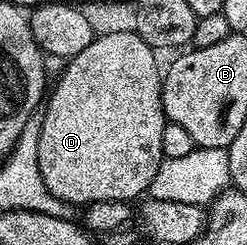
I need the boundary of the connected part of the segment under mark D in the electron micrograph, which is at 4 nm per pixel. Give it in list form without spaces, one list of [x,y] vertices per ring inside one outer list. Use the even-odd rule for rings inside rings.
[[[134,30],[111,31],[108,35],[92,38],[91,43],[81,53],[71,56],[67,67],[63,71],[63,76],[59,80],[54,80],[49,94],[45,99],[45,110],[43,114],[43,124],[40,133],[39,165],[41,177],[47,186],[49,193],[53,197],[59,198],[65,203],[72,205],[90,205],[92,203],[121,203],[124,201],[138,200],[150,188],[153,177],[157,177],[157,169],[164,161],[163,150],[161,149],[161,129],[165,122],[163,113],[163,75],[159,63],[155,60],[156,52],[151,44],[145,42],[141,36],[136,35]]]

